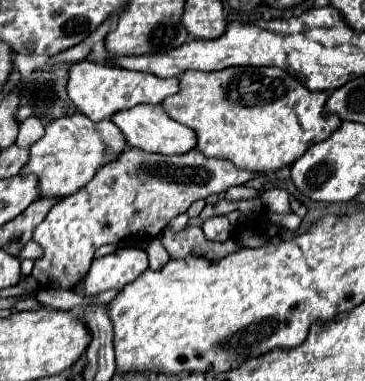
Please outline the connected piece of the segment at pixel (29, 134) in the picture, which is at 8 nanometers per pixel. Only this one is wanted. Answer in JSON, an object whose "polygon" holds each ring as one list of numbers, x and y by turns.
{"polygon":[[29,117,23,123,19,123,19,137,17,137,17,145,19,147,31,147,41,135,45,133,43,123,37,117]]}

